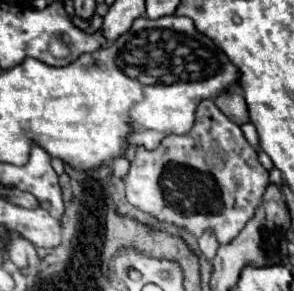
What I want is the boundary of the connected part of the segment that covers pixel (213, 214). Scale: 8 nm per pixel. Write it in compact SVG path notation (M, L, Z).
M206 99L200 103L196 113L196 125L188 135L168 135L154 151L148 149L136 151L136 157L130 163L130 171L124 177L124 183L126 183L126 199L136 209L152 215L162 223L176 225L178 229L194 237L200 237L204 231L212 231L220 245L228 245L256 213L256 207L262 203L262 195L270 181L268 181L268 171L258 161L256 151L244 139L242 129L234 125L214 105L214 101Z

